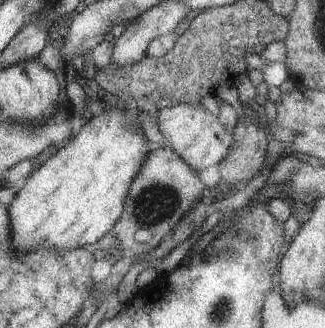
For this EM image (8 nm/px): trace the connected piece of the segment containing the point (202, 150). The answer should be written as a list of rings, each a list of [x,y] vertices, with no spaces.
[[[180,103],[160,110],[158,126],[168,146],[171,146],[195,172],[203,172],[215,164],[222,163],[233,150],[234,132],[229,133],[219,122],[217,114],[209,108]]]

